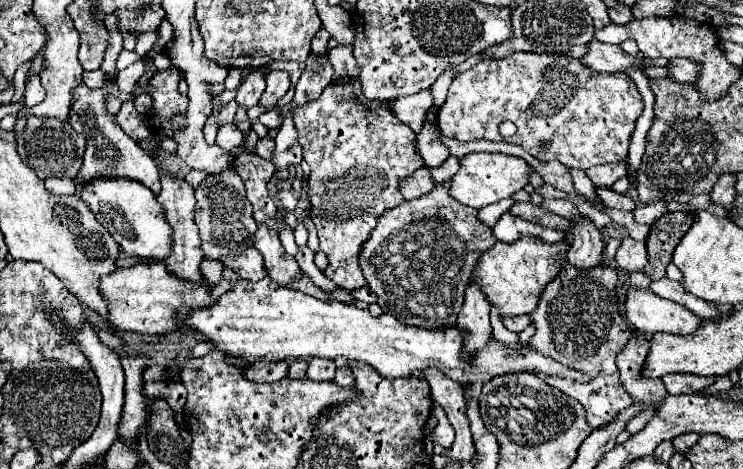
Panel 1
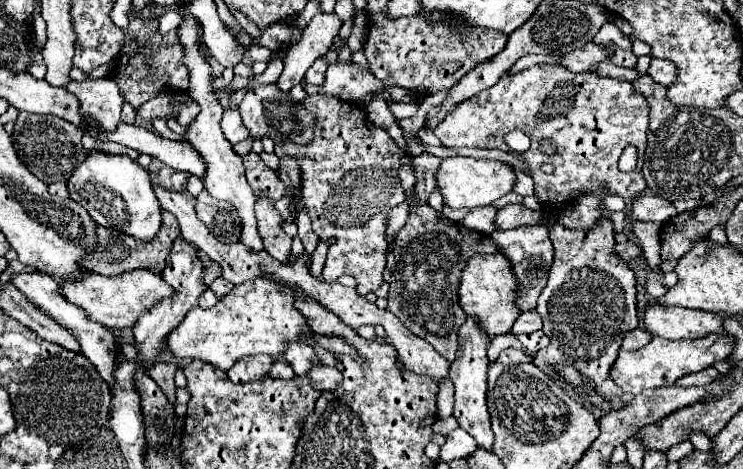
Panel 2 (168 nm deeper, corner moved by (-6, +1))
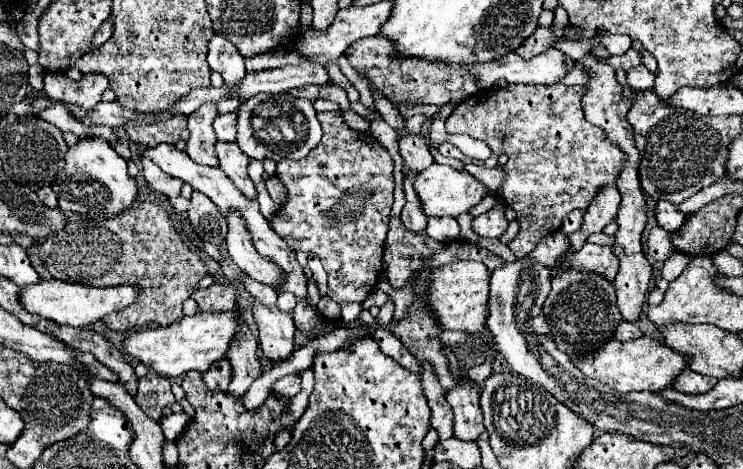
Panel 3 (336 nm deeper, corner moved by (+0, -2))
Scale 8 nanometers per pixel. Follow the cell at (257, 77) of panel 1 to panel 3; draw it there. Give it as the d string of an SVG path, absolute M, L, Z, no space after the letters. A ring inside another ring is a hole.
M258 93L238 107L238 137L236 143L240 149L252 159L274 159L280 161L284 157L302 159L306 157L322 139L322 127L316 119L316 109L312 101L292 97L290 93L270 95Z

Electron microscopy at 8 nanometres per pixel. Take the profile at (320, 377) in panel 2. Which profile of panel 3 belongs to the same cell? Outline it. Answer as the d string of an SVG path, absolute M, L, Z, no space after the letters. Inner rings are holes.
M286 375L282 379L278 379L270 393L276 393L276 395L282 395L282 397L294 397L300 393L300 375Z

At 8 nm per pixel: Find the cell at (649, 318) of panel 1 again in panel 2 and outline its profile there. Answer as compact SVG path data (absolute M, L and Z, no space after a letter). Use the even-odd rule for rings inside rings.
M650 306L644 314L646 330L654 336L668 340L680 338L704 338L708 334L726 334L722 316L702 310L678 308L678 306Z

